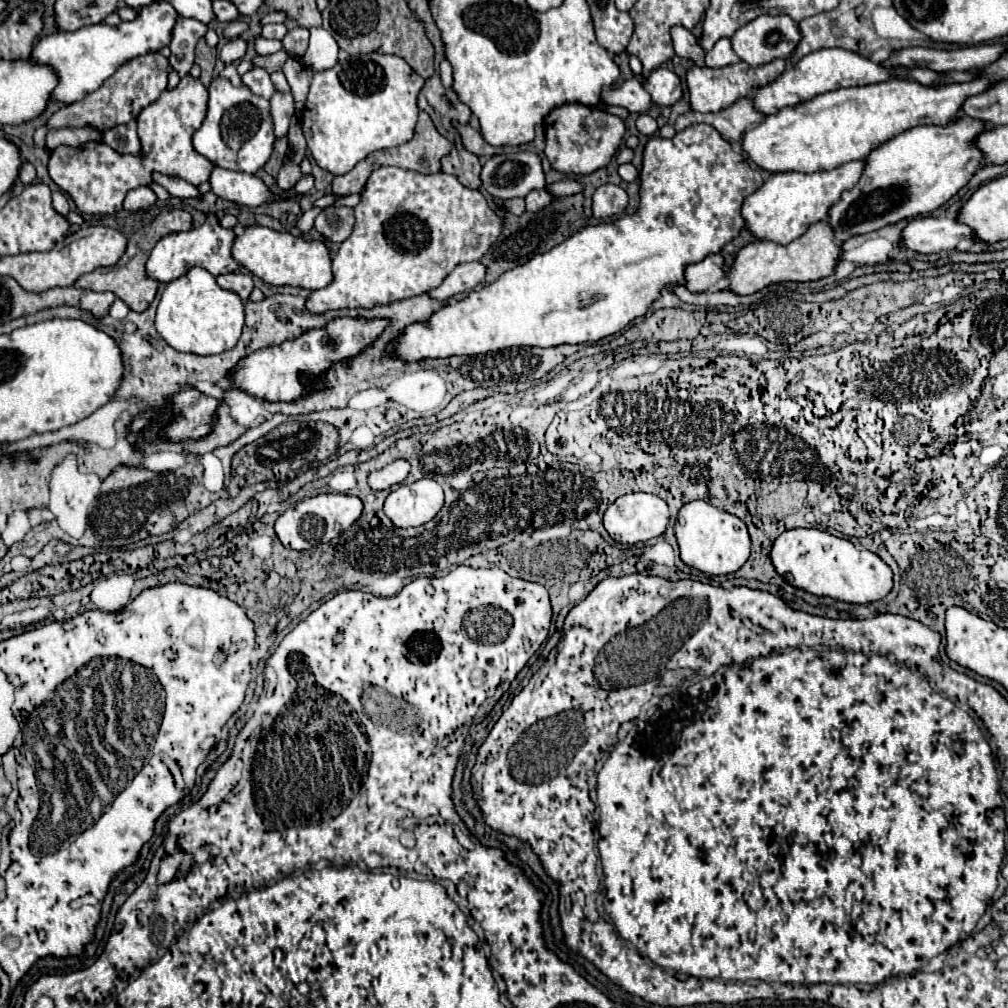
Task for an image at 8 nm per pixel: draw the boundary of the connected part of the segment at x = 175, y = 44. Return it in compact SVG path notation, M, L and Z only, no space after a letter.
M179 18L177 26L173 30L173 38L171 38L171 56L169 56L169 64L179 72L189 72L193 66L193 54L195 54L195 46L201 38L205 38L207 34L207 26L201 24L199 20L191 20L191 18Z

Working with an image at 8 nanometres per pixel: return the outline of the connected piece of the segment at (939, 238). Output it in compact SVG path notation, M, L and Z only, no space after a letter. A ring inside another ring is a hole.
M925 216L925 218L915 218L915 220L911 220L911 222L903 228L903 232L901 232L901 246L905 246L907 250L913 250L913 252L921 252L921 254L951 252L951 250L955 250L957 242L959 242L961 238L971 238L971 228L967 228L965 224L959 224L955 218L941 220L941 218Z

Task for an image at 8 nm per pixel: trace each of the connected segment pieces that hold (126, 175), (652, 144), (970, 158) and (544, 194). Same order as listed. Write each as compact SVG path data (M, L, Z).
M183 76L173 90L161 92L161 96L143 108L137 116L141 156L119 154L105 142L85 142L77 148L57 146L49 158L51 180L67 192L79 212L83 214L115 214L123 210L123 200L129 190L153 184L151 174L161 172L165 176L183 178L195 186L209 180L213 164L205 160L191 144L193 132L203 124L207 112L209 92L201 80L193 76Z
M693 124L669 140L653 136L643 150L641 202L637 214L618 218L613 223L587 226L557 248L505 272L493 284L469 292L463 300L451 300L425 322L405 326L399 336L385 346L385 354L405 362L421 362L427 358L487 354L513 346L551 348L559 344L587 344L617 334L647 312L649 304L659 298L659 290L665 284L685 284L683 270L687 264L717 254L741 232L745 226L739 212L741 204L745 196L753 194L761 184L763 172L745 164L741 152L709 124Z
M961 116L955 122L949 122L947 126L921 126L911 128L909 132L897 134L893 140L887 140L885 144L873 148L869 156L865 156L865 166L859 182L855 188L847 190L837 204L831 206L827 222L833 228L837 240L847 240L851 236L875 232L887 224L895 224L899 220L925 216L933 210L937 210L941 204L945 204L951 196L955 196L973 176L977 166L983 162L983 154L973 146L973 138L981 134L985 128L981 122L971 120L967 116Z
M541 188L541 190L529 192L525 198L525 204L527 204L529 212L539 212L541 208L545 208L545 204L551 204L553 200L555 200L555 196L547 188Z

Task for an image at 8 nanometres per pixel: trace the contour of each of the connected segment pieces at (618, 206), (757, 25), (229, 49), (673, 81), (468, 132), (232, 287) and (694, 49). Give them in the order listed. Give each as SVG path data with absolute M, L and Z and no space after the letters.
M605 184L593 194L593 216L597 220L607 220L621 214L627 208L627 194L623 188Z
M763 14L741 26L731 36L731 46L749 66L761 66L775 58L789 58L799 38L799 28L789 16Z
M235 39L224 45L219 53L219 58L225 64L230 64L238 59L243 58L246 50L247 42L243 39Z
M667 68L653 70L643 80L643 88L651 94L651 98L657 106L673 106L683 96L681 80L677 78L675 72L667 70Z
M457 124L457 132L461 134L461 140L463 140L463 146L477 154L477 156L491 156L493 154L493 148L485 148L485 140L481 140L481 134L477 130L473 130L469 124Z
M231 272L231 274L223 274L217 276L217 284L229 292L235 292L241 296L243 302L247 302L251 290L253 290L253 278L241 272Z
M673 26L671 28L671 38L673 38L673 48L675 48L675 54L681 56L681 58L689 58L689 60L699 60L695 62L697 66L703 66L703 50L701 46L697 44L695 36L683 28L683 26Z

